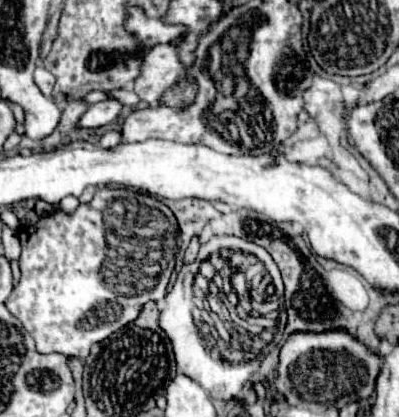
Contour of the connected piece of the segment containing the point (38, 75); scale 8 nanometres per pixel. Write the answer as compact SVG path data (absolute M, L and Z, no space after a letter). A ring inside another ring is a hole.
M36 68L36 72L34 72L34 82L36 82L36 86L40 88L40 92L44 94L44 96L52 96L52 88L54 88L54 82L56 82L56 78L46 70L46 68Z

